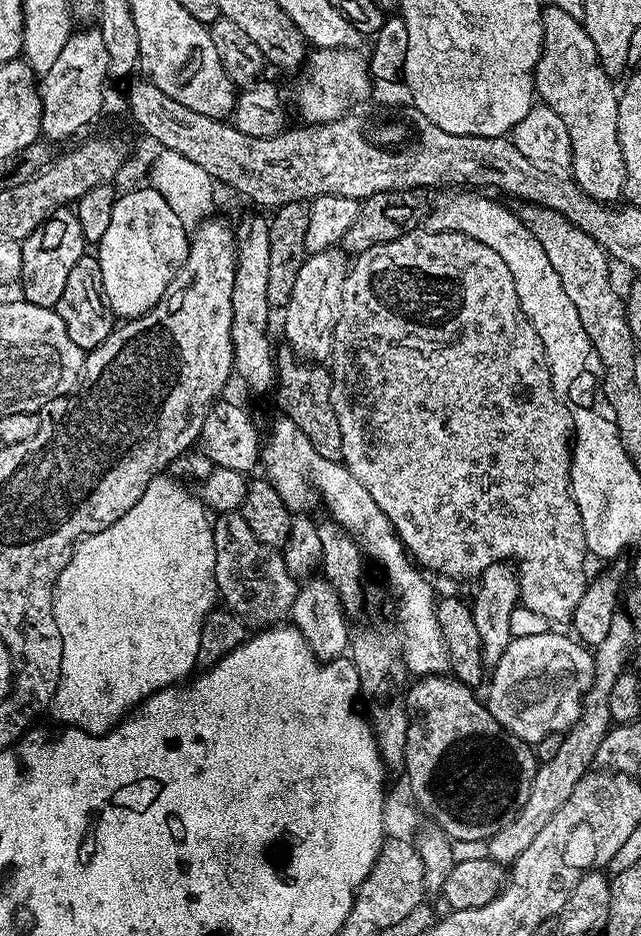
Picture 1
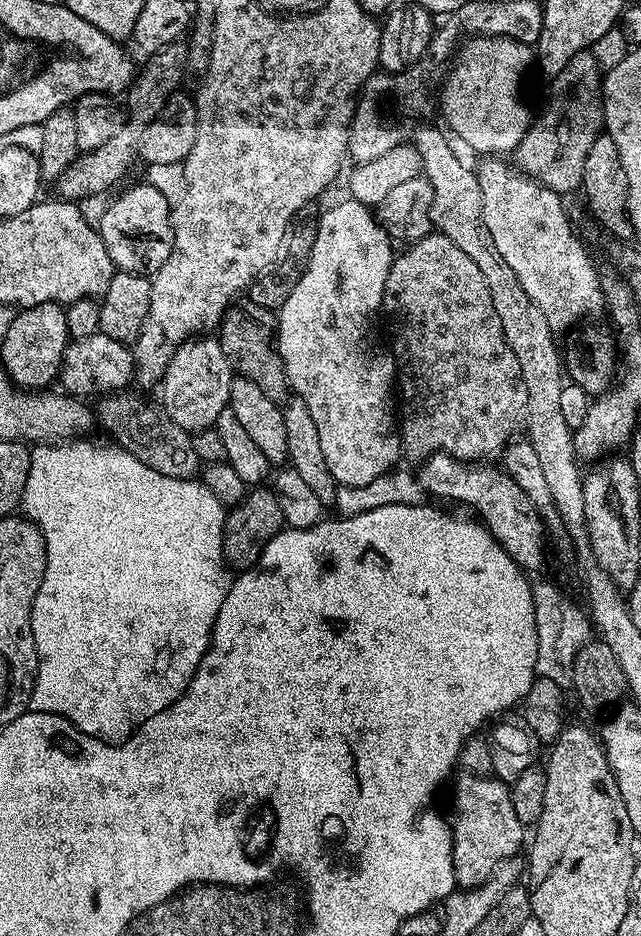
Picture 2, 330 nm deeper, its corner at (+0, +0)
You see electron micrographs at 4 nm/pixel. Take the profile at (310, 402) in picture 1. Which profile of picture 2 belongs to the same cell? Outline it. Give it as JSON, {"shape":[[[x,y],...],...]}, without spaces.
{"shape":[[[247,298],[237,299],[224,311],[218,325],[218,339],[233,369],[257,384],[258,390],[262,390],[266,398],[277,402],[289,399],[288,375],[276,350],[276,316],[269,309]]]}

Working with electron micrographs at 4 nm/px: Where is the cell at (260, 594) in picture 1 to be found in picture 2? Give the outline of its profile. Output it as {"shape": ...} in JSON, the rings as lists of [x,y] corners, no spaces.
{"shape":[[[117,390],[105,395],[100,402],[94,408],[99,427],[101,424],[116,439],[113,441],[125,452],[138,458],[138,462],[159,468],[162,474],[183,480],[191,480],[201,471],[202,462],[198,454],[194,454],[191,435],[185,428],[178,426],[178,422],[170,419],[163,407],[155,403],[147,404],[142,397],[135,396],[132,390]]]}

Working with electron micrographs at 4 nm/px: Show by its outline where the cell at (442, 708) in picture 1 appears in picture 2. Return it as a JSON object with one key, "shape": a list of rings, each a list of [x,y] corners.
{"shape":[[[461,771],[452,788],[452,861],[457,885],[461,889],[479,888],[492,876],[502,862],[517,855],[524,840],[526,825],[514,814],[510,788],[507,783],[491,775],[475,776]]]}

